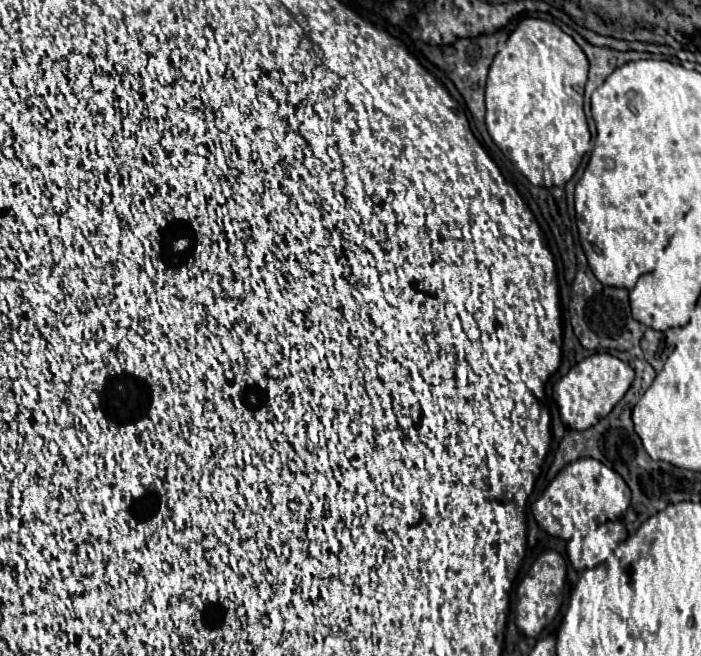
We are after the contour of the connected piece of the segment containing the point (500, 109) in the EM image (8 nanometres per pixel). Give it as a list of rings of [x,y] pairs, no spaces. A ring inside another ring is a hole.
[[[539,18],[521,20],[503,50],[493,58],[484,93],[487,106],[485,124],[499,150],[535,186],[565,186],[575,174],[583,154],[591,148],[591,134],[583,114],[583,88],[587,82],[587,70],[589,62],[585,60],[581,48],[577,48],[577,42],[559,26]]]

